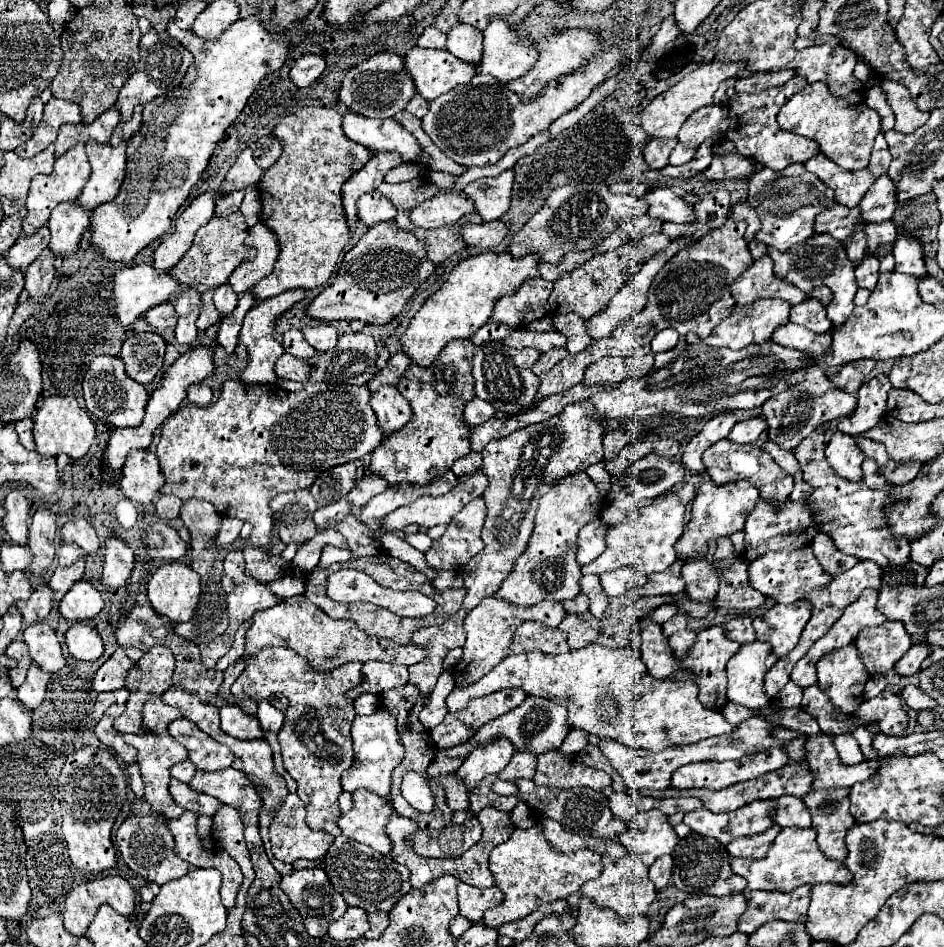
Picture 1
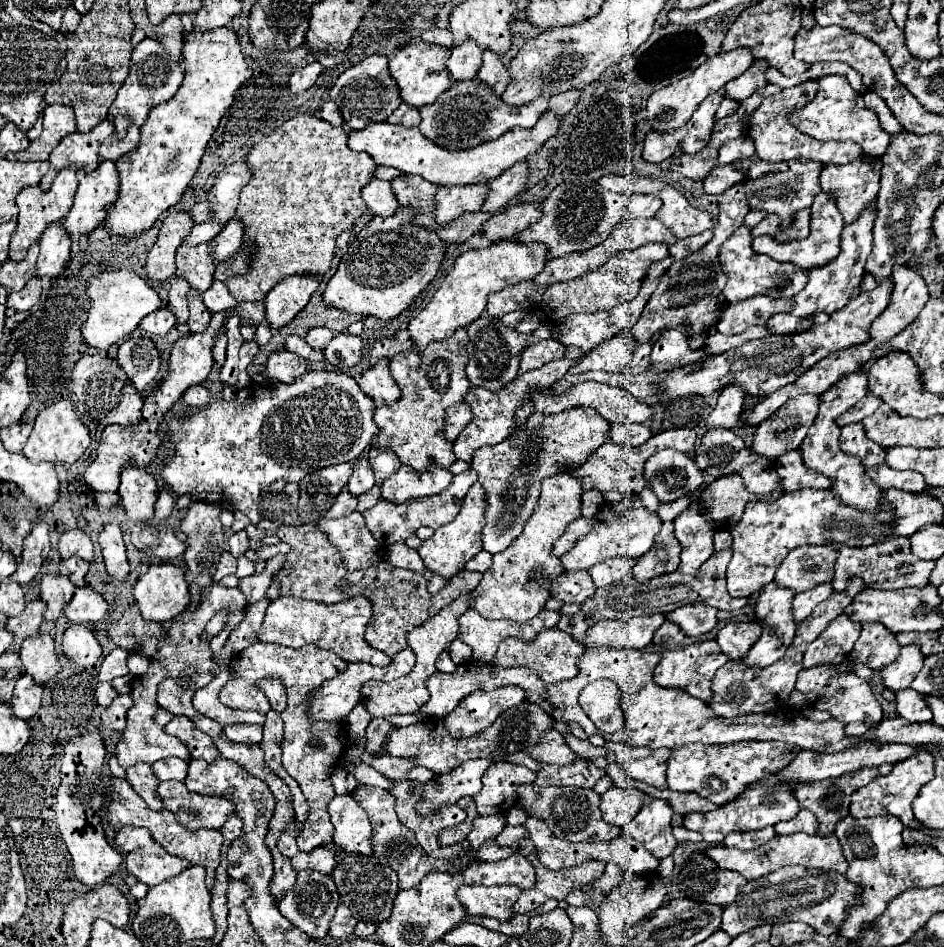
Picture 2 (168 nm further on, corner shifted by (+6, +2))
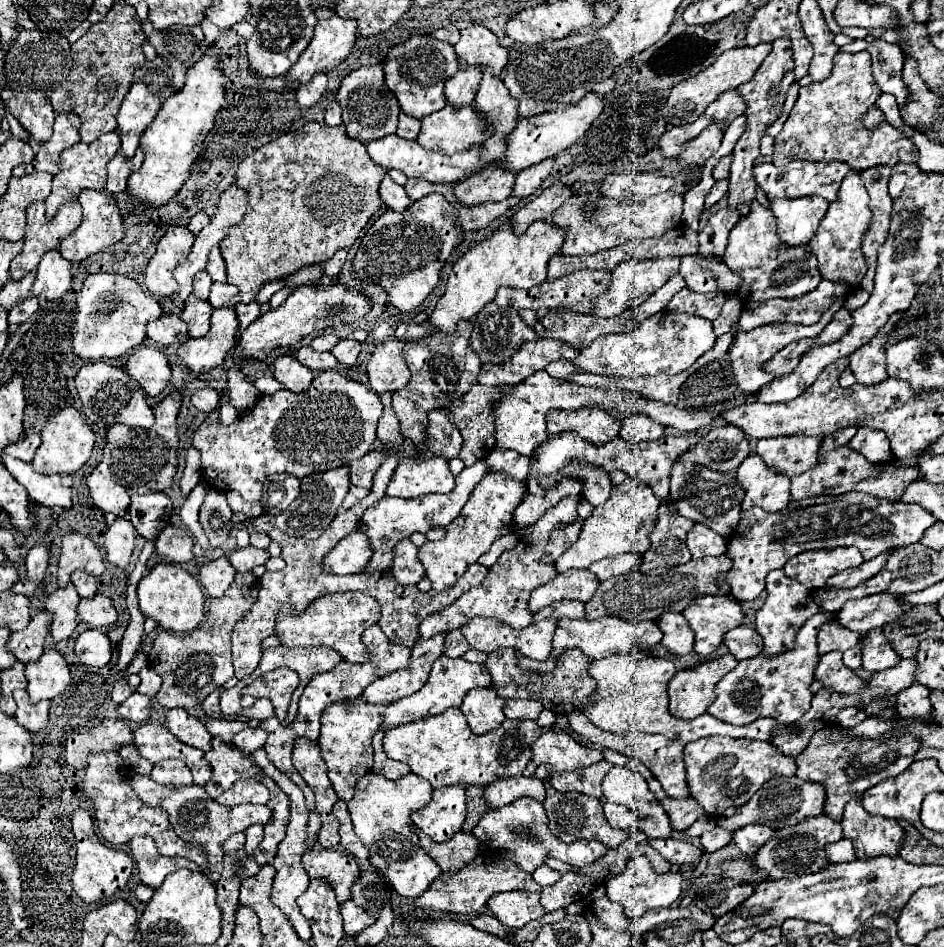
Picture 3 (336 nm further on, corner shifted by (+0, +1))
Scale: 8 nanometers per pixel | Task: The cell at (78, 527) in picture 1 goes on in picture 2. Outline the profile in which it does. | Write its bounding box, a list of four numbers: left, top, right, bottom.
[58,528,94,562]

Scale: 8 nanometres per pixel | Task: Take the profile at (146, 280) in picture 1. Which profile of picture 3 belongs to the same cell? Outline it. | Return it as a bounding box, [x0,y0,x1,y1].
[74,273,162,361]

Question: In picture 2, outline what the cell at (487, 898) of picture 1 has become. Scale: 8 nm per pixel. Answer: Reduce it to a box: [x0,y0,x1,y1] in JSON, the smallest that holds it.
[456,886,518,920]

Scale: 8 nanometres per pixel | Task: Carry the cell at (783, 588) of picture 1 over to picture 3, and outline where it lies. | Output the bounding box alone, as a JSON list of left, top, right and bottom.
[784,547,862,591]

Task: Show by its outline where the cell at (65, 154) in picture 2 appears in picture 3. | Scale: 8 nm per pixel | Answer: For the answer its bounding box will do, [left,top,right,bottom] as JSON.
[44,131,120,219]

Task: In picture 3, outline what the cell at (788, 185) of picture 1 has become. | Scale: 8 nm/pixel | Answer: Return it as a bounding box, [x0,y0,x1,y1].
[754,161,850,201]

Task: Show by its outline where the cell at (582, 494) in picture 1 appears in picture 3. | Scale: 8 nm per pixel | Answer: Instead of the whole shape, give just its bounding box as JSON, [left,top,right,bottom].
[420,497,578,639]

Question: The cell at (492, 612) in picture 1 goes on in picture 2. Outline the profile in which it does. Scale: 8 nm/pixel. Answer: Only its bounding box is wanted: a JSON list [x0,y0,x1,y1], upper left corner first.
[458,610,560,666]

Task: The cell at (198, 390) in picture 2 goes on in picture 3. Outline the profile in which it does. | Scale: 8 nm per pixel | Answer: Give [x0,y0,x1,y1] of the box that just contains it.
[192,389,220,413]

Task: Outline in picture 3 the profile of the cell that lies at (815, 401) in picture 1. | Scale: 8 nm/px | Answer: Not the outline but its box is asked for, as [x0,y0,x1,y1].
[756,437,820,477]

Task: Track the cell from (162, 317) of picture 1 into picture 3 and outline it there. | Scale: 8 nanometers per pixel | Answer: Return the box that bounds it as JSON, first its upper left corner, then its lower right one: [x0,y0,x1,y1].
[146,315,186,345]

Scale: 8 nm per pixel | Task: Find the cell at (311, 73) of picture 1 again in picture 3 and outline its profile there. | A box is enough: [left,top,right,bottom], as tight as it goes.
[296,73,328,107]

